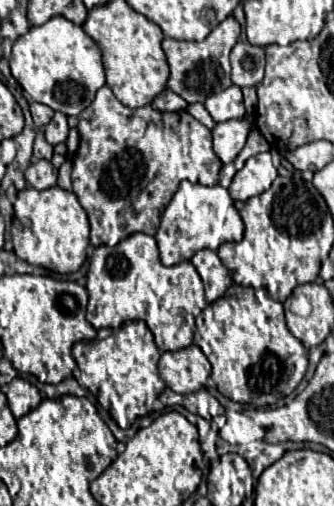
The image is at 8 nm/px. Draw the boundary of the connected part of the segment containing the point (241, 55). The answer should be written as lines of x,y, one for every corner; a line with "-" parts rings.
238,42
230,52
232,82
240,88
256,86
264,78
264,48
250,42

